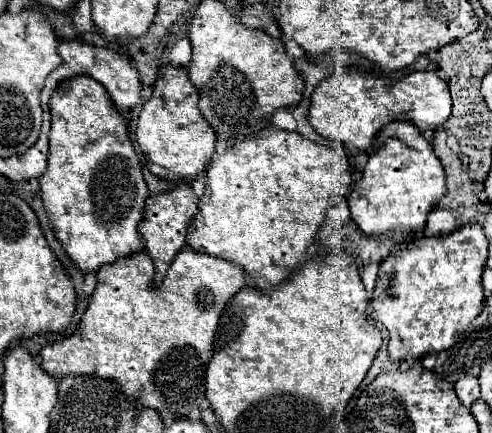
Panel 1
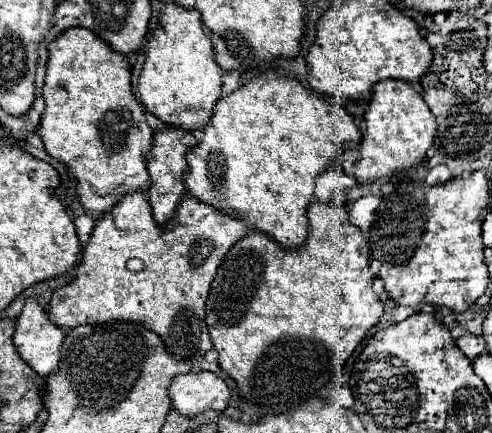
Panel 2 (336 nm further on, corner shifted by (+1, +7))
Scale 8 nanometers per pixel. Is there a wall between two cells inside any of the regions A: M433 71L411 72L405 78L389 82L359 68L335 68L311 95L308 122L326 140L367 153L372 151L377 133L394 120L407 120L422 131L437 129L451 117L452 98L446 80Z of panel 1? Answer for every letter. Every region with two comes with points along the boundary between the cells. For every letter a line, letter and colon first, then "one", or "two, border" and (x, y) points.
A: one

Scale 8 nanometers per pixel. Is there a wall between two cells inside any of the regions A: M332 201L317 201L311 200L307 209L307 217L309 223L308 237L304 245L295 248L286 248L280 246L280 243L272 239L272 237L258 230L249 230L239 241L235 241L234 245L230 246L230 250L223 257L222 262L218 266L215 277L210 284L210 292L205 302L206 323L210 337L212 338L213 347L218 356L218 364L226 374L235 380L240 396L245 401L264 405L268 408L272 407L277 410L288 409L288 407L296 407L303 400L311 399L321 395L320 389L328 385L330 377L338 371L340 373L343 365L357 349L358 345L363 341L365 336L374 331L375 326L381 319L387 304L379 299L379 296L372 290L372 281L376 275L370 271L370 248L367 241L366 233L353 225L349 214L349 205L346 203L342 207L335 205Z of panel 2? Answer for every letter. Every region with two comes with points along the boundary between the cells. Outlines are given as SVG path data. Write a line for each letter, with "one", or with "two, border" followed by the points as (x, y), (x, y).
A: one

